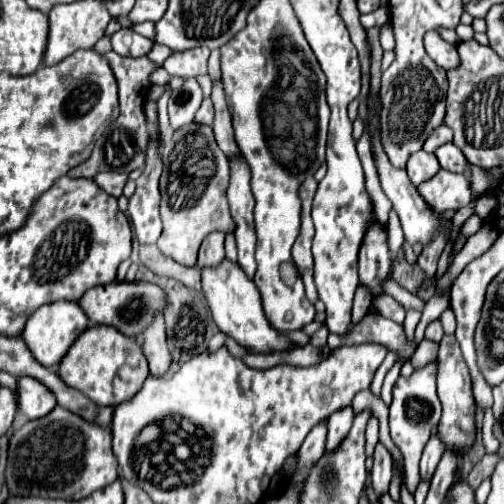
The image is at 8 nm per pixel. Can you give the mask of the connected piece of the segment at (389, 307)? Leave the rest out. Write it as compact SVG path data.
M381 294L381 296L375 296L373 298L373 308L377 310L377 314L393 320L393 322L399 322L403 324L403 318L405 318L405 310L399 302L395 302L391 296L387 294Z

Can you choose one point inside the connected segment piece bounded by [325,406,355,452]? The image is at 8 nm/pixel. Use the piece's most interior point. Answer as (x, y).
(339, 424)

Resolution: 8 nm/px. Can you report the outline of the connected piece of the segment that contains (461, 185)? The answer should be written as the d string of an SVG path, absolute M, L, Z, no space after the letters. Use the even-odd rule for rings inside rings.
M439 170L435 178L423 182L421 186L417 186L417 190L435 212L445 212L445 210L457 212L459 208L465 208L473 200L467 176L453 174L449 170Z

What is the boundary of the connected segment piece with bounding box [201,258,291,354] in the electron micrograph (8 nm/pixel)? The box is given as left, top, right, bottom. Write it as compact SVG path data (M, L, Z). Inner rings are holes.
M223 258L221 266L201 268L201 286L203 286L203 294L209 302L215 324L219 326L219 330L227 332L235 342L239 342L241 346L249 346L255 352L263 352L263 354L265 352L285 352L291 348L291 340L281 336L267 322L265 312L263 312L261 294L259 294L257 286L253 284L253 280L249 280L245 276L245 272L241 270L241 266L237 262Z

